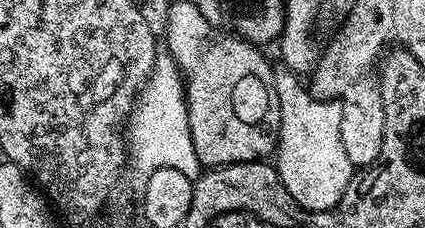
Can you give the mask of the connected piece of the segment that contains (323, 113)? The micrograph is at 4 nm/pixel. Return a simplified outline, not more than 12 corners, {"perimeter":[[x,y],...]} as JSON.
{"perimeter":[[274,69],[275,167],[305,210],[331,208],[355,176],[343,106]]}

